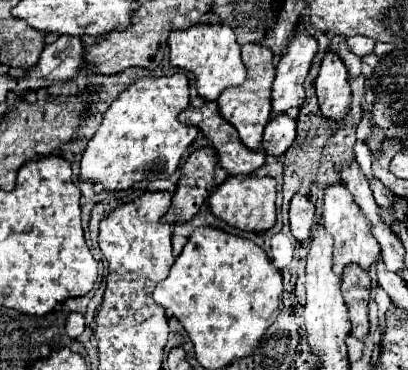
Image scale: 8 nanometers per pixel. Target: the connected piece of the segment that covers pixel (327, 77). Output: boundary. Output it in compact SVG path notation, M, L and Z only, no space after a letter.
M326 51L322 59L320 73L316 77L316 95L320 103L320 111L326 119L342 121L350 107L350 85L348 71L342 59L334 51Z

